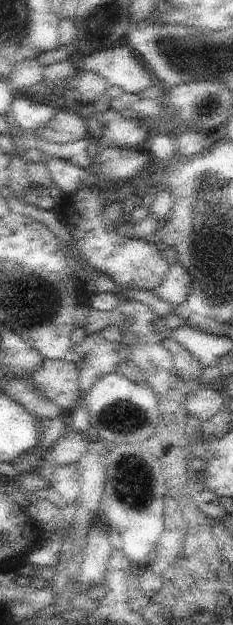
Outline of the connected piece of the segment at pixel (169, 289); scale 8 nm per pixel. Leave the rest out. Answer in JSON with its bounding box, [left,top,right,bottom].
[154,262,191,306]

